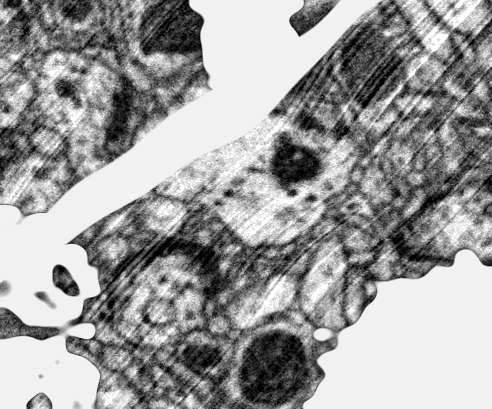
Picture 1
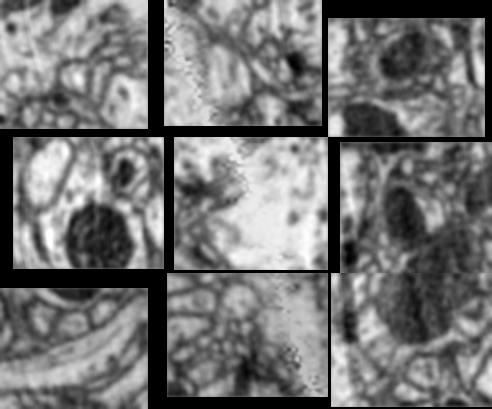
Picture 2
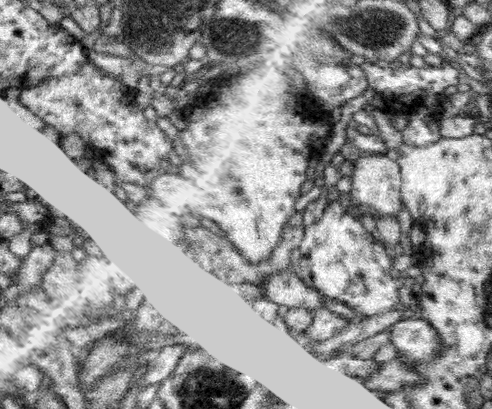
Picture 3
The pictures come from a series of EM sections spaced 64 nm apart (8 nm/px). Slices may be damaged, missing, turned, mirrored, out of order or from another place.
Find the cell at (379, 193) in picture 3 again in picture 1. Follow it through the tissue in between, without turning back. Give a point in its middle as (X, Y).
(162, 216)

